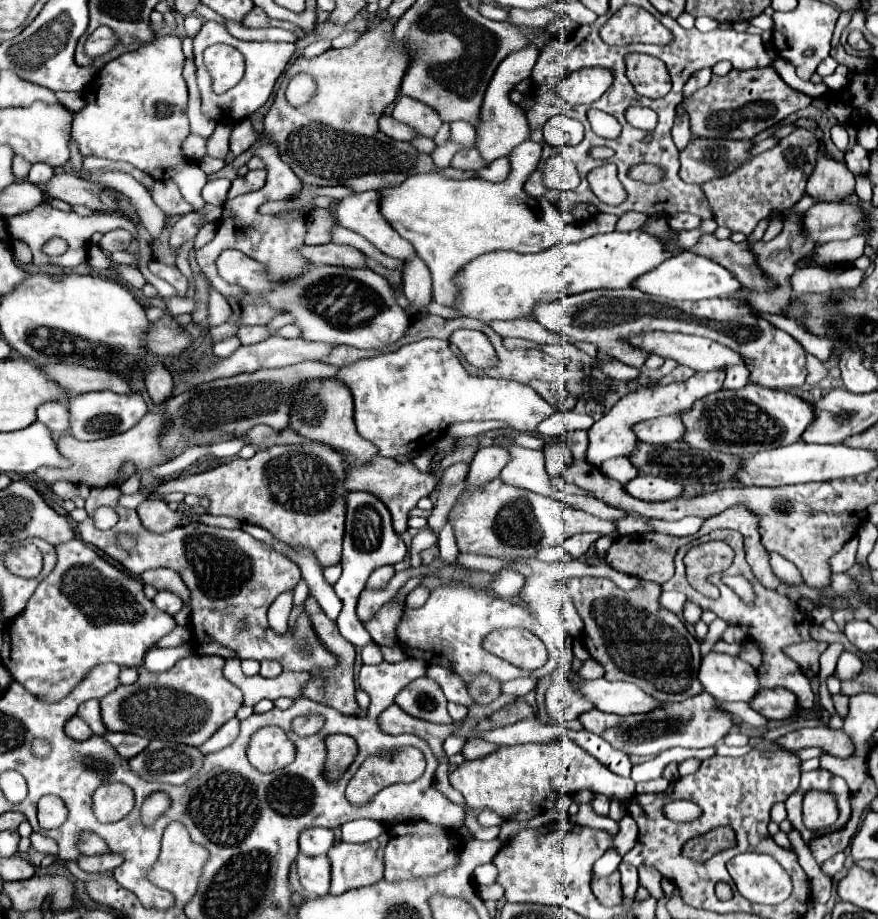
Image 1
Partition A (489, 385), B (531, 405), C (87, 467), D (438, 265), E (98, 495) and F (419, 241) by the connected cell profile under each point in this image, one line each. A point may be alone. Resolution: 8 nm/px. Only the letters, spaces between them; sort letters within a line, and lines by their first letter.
A B
C
D F
E

